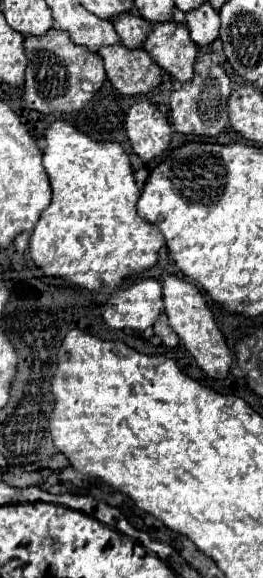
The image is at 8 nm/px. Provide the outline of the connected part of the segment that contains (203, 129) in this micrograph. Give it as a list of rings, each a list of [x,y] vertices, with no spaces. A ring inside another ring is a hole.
[[[205,51],[195,61],[195,77],[183,83],[179,89],[171,93],[171,119],[179,133],[185,135],[219,135],[227,127],[227,97],[231,93],[231,79],[225,73],[223,65],[211,61],[211,53]]]

